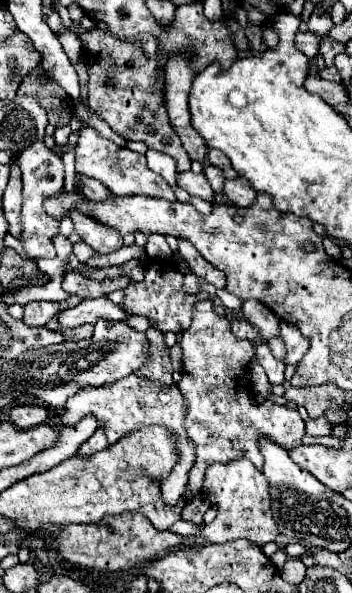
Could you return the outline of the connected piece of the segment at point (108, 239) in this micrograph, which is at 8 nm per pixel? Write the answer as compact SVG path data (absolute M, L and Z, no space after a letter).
M72 212L70 214L76 232L80 234L80 238L92 246L98 254L110 254L118 248L122 248L122 236L116 234L116 230L108 230L108 226L98 226L96 220L92 218L84 218L84 214L80 212Z

